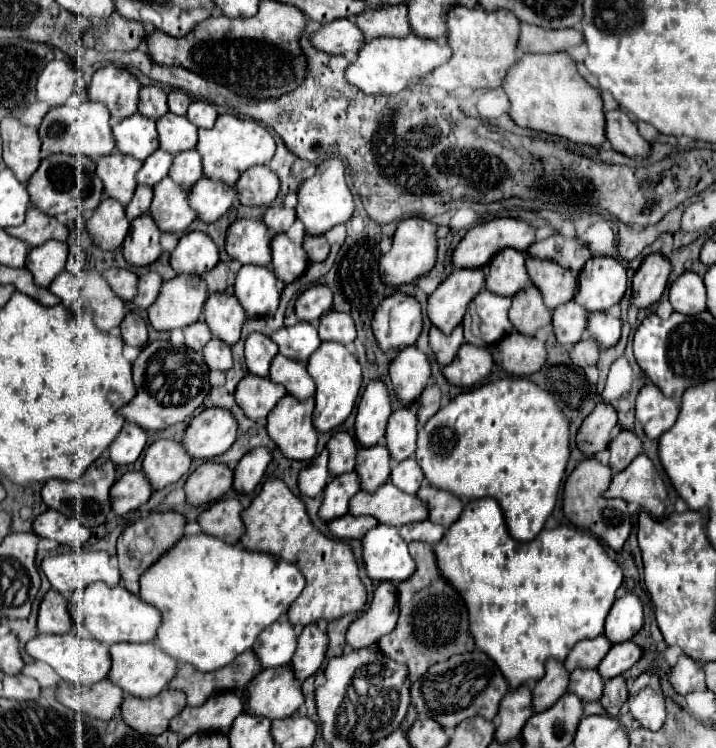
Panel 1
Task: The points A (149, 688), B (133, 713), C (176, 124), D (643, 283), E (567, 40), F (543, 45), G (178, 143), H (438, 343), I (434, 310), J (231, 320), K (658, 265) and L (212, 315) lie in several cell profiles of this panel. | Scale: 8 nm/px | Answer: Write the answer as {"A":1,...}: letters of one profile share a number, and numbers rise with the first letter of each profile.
{"A":1,"B":2,"C":3,"D":4,"E":5,"F":5,"G":3,"H":6,"I":7,"J":8,"K":4,"L":8}

